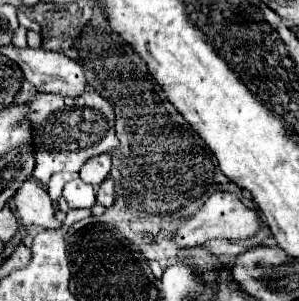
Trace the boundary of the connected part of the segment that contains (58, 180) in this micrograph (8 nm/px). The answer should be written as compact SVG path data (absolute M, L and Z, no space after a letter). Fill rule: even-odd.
M59 171L59 173L55 173L55 175L51 177L49 185L47 185L49 197L51 197L51 199L59 199L59 197L61 197L61 191L63 191L63 187L65 187L65 183L78 177L79 174L77 172Z

